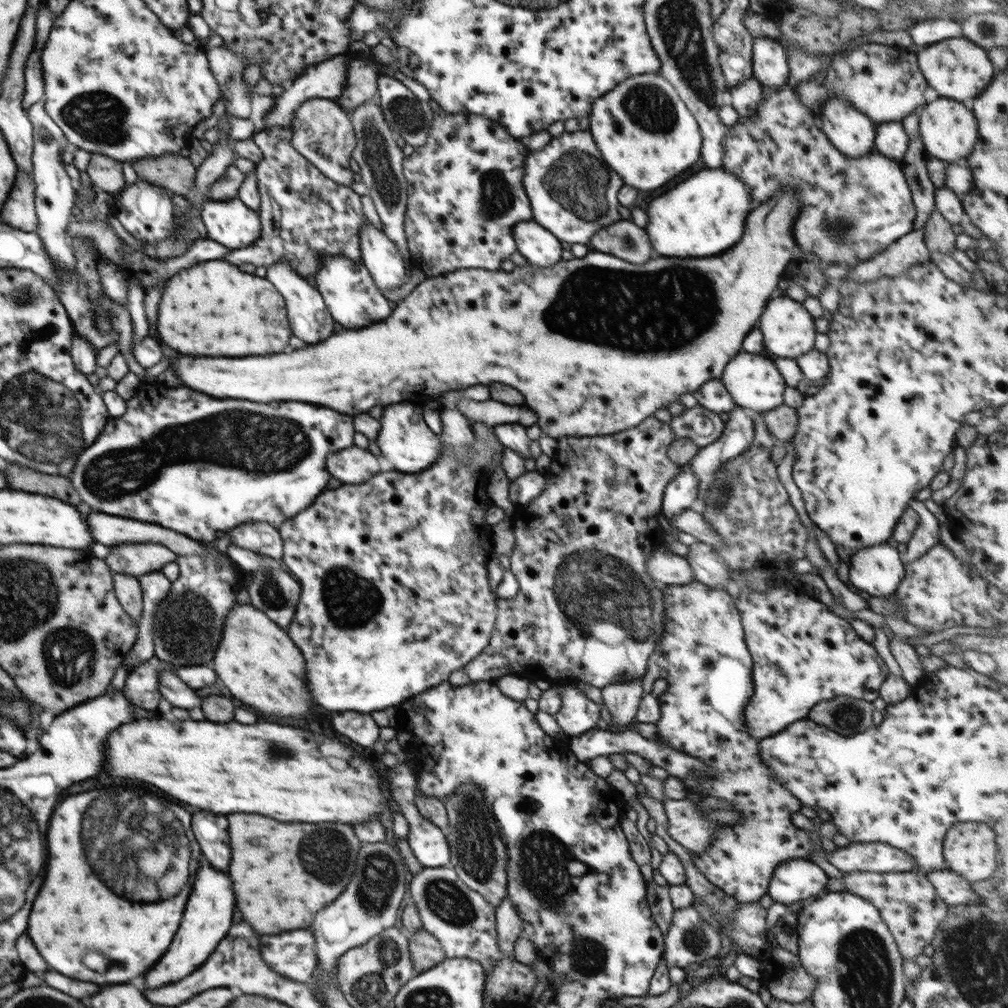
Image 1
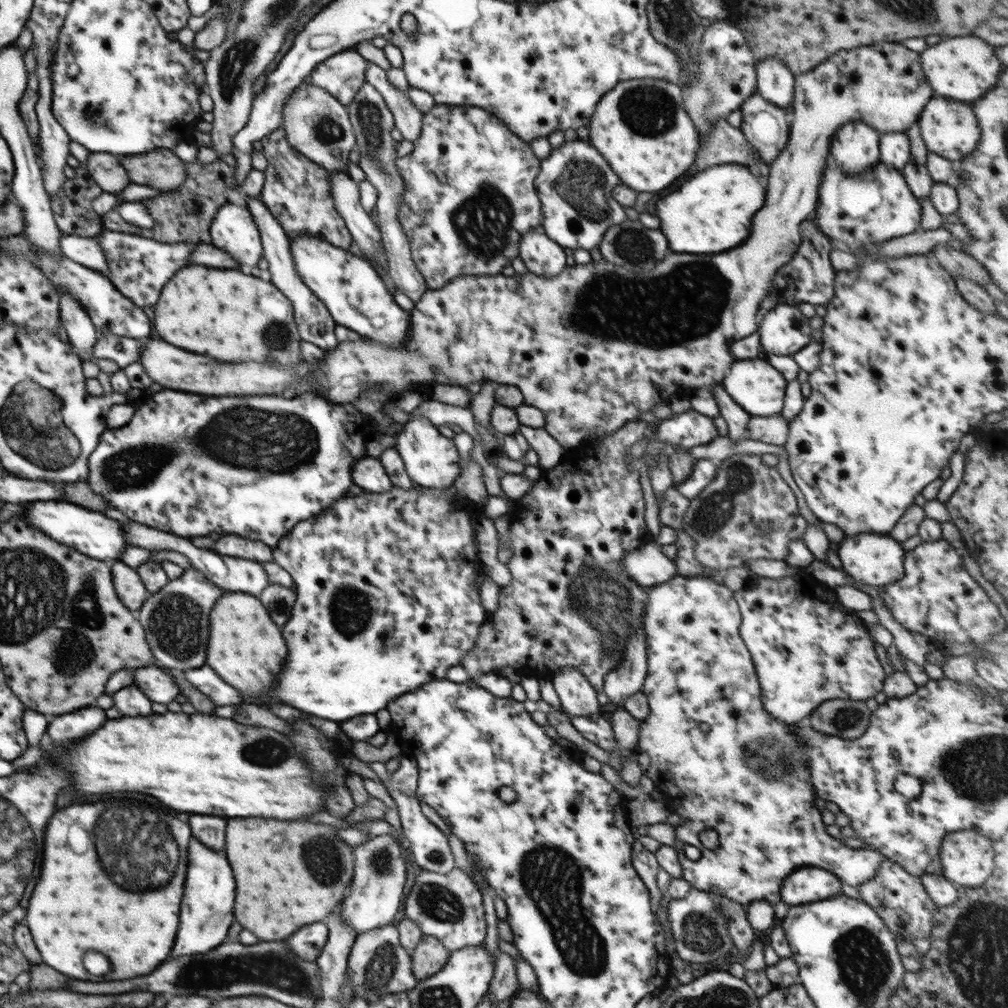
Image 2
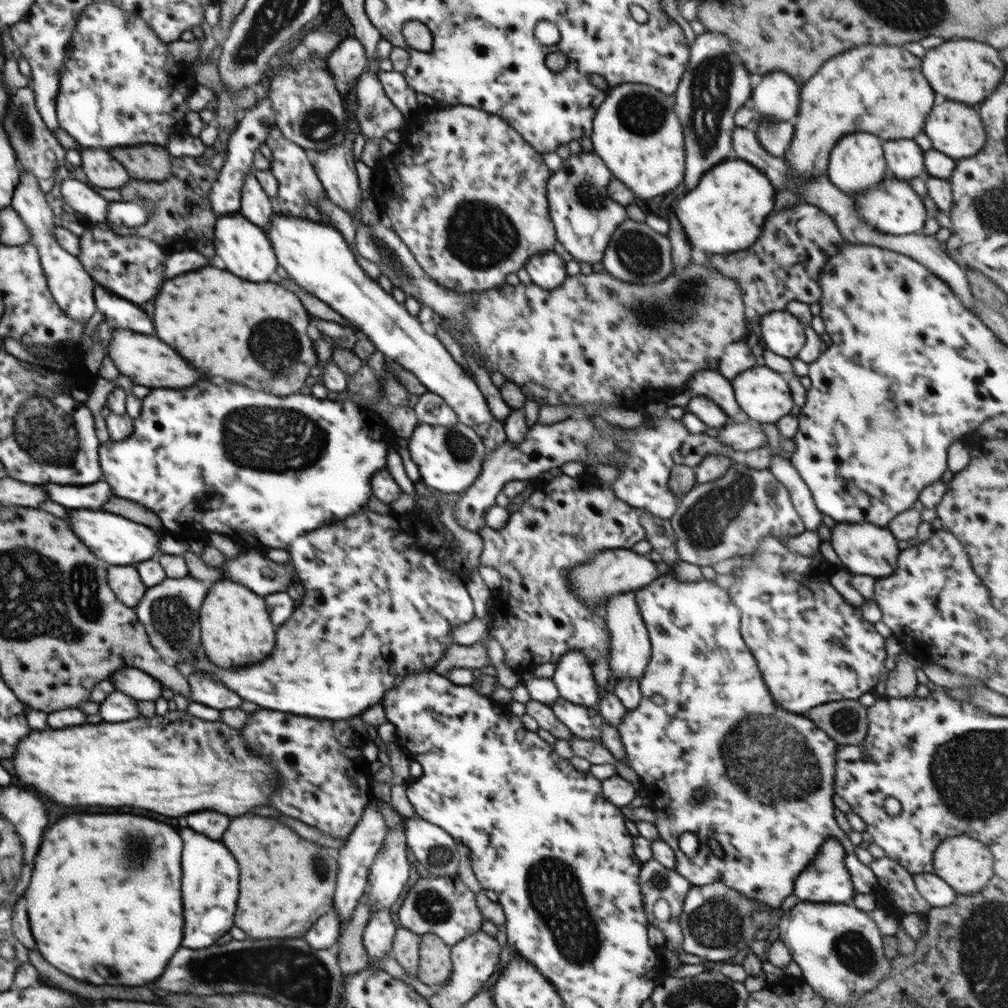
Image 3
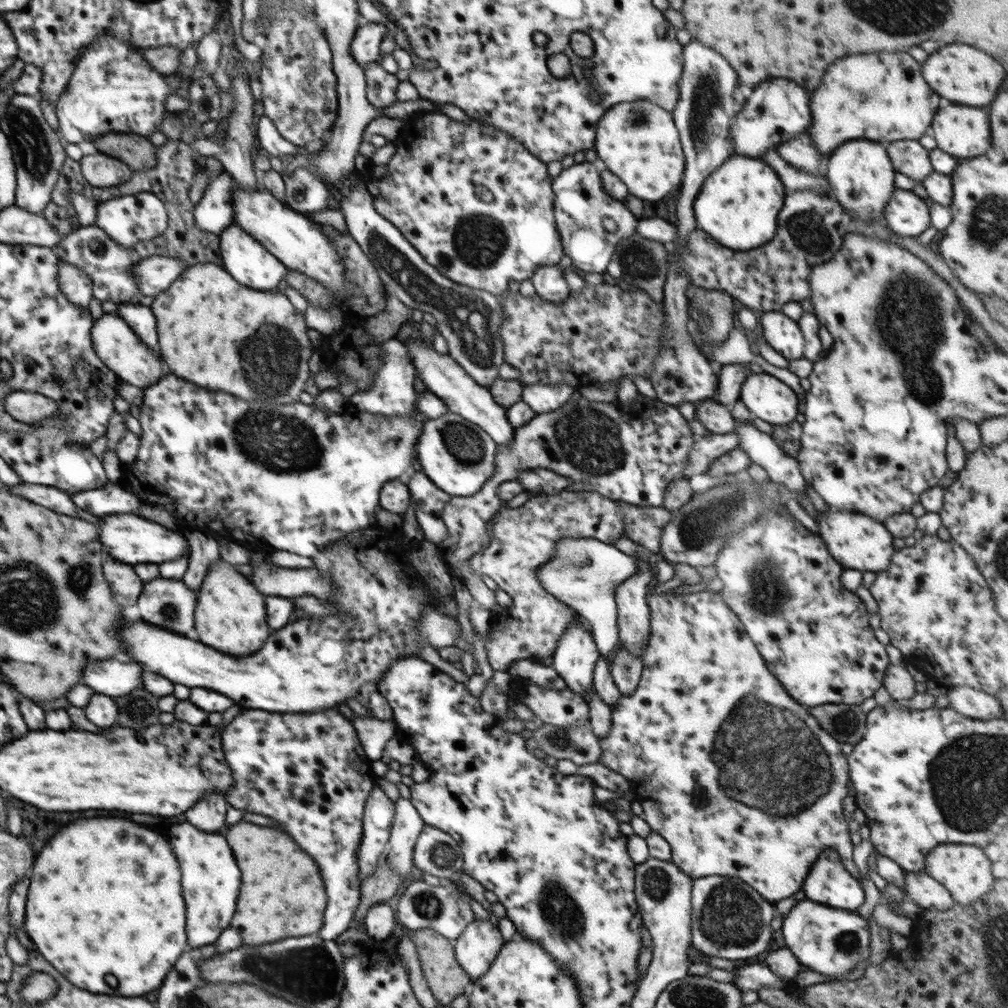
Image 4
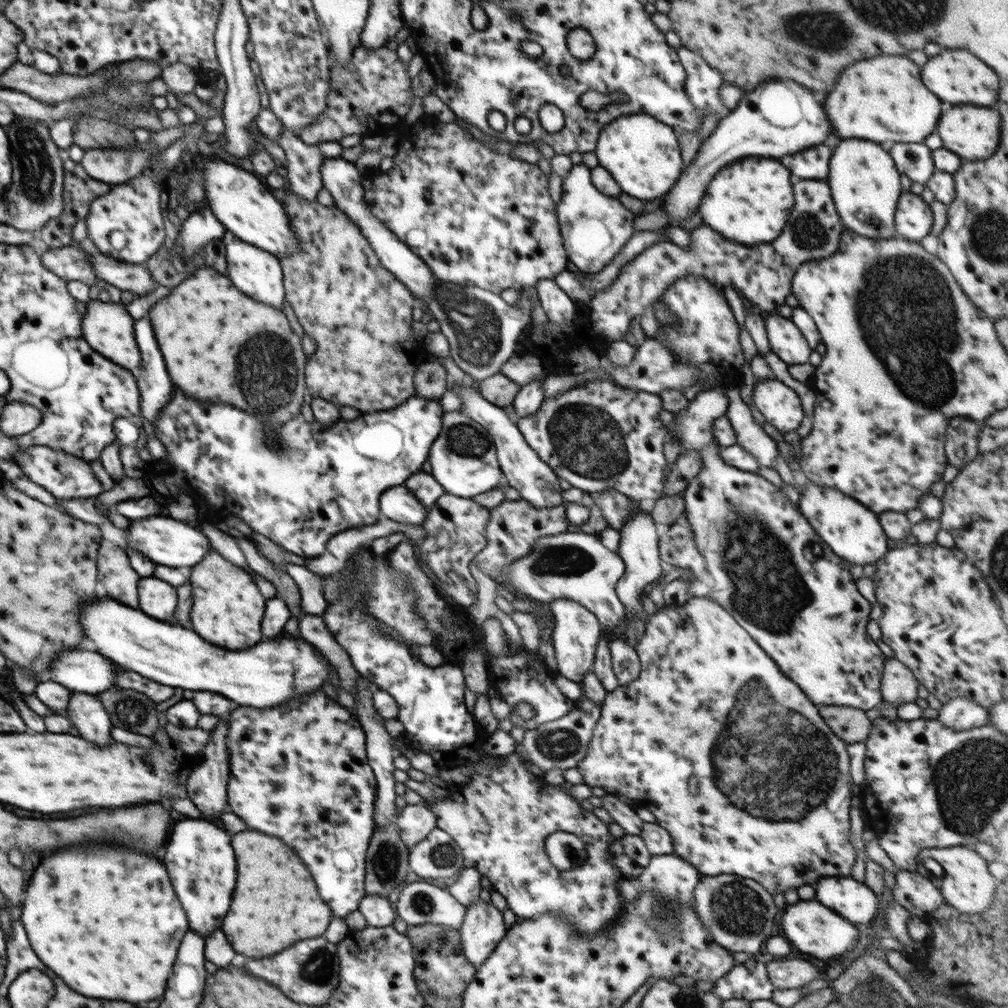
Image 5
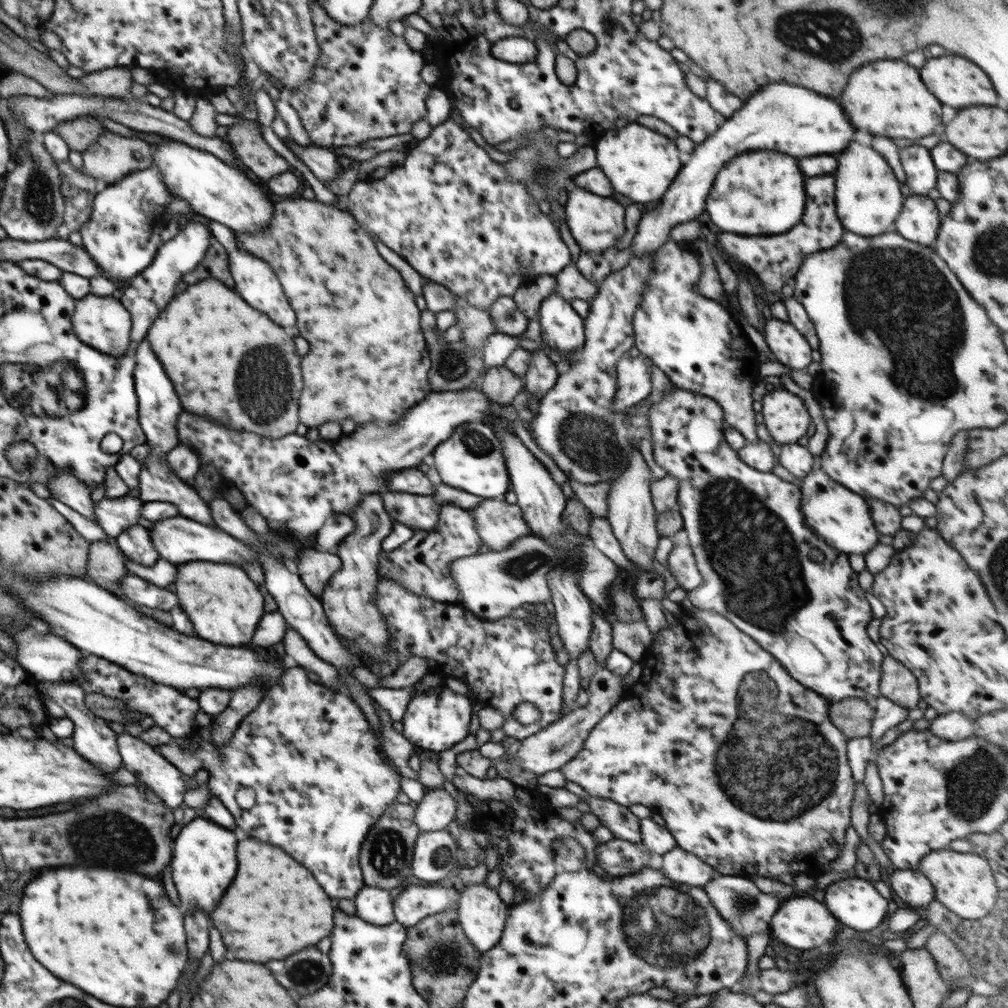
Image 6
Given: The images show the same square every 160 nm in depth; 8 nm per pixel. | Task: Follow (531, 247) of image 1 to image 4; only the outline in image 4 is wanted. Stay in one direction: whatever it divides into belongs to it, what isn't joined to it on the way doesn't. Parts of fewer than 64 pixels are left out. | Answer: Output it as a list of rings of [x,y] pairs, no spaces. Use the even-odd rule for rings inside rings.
[[[559,266],[538,267],[531,281],[537,295],[548,302],[556,304],[568,301],[570,297],[566,278]]]

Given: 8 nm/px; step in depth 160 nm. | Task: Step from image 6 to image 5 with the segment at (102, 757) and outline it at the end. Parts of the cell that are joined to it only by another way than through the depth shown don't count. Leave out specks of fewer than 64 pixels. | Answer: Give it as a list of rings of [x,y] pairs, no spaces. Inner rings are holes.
[[[73,691],[67,714],[84,740],[98,746],[108,746],[112,742],[112,722],[96,696]]]

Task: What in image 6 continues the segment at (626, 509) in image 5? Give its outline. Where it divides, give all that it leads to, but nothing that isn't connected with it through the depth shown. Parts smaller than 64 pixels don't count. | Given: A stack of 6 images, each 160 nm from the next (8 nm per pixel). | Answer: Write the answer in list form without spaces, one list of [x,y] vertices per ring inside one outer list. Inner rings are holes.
[[[570,479],[569,483],[574,496],[578,497],[578,501],[580,501],[592,515],[605,518],[608,510],[610,482],[584,484],[580,481]]]

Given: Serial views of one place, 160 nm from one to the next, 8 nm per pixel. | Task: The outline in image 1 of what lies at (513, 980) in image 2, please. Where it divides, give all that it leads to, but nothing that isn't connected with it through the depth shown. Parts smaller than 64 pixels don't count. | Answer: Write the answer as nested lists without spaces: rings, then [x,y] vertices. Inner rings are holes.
[[[506,897],[495,910],[497,943],[504,956],[511,956],[515,959],[515,942],[522,934],[522,919],[512,904]]]

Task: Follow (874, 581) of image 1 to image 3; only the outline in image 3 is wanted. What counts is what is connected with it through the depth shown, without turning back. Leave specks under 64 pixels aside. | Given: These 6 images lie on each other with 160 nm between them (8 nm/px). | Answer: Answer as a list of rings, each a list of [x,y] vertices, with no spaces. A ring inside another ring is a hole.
[[[836,523],[830,531],[830,542],[838,558],[843,562],[845,573],[866,575],[875,579],[890,576],[898,568],[898,539],[887,529],[872,523]]]

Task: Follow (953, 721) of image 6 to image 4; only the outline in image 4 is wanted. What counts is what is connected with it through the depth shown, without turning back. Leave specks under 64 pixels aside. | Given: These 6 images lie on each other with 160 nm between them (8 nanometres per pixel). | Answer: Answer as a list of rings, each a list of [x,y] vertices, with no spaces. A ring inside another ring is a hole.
[[[969,685],[951,688],[946,691],[949,708],[974,720],[1004,719],[1004,710],[997,696]]]

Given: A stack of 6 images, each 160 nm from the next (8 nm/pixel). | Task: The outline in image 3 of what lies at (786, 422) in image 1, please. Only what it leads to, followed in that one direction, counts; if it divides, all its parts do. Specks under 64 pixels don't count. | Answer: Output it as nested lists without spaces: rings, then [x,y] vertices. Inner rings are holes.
[[[751,419],[730,421],[720,430],[717,437],[724,446],[744,452],[762,447],[766,439],[767,435],[762,431],[760,422]]]

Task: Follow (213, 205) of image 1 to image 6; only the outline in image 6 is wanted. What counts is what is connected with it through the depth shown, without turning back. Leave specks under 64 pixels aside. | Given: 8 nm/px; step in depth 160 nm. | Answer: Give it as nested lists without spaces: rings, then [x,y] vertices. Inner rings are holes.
[[[211,221],[209,225],[210,231],[212,232],[212,237],[218,240],[219,244],[222,244],[228,252],[228,264],[230,267],[230,272],[232,273],[235,292],[241,298],[244,298],[252,308],[260,310],[266,316],[270,317],[278,326],[286,328],[286,326],[294,326],[297,324],[297,318],[294,309],[290,306],[286,294],[284,294],[283,287],[280,281],[278,281],[278,276],[275,275],[273,268],[270,264],[264,263],[262,259],[256,257],[255,255],[250,255],[242,249],[238,249],[238,243],[236,243],[236,235],[234,232],[224,224],[219,224],[219,222]]]

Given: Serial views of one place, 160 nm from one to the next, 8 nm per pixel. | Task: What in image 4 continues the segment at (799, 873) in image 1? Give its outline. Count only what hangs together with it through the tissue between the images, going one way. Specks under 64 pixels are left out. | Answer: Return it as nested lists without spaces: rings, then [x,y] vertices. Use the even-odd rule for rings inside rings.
[[[834,849],[822,852],[805,878],[803,891],[806,899],[832,908],[857,912],[864,904],[861,881],[845,869]]]

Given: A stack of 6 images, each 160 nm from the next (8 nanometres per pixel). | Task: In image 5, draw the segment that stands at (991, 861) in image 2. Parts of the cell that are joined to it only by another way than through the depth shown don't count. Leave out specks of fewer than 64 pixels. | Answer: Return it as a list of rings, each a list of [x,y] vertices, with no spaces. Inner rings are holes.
[[[964,846],[921,850],[917,856],[916,871],[924,878],[930,878],[930,882],[942,894],[946,905],[954,907],[963,914],[983,913],[996,898],[998,880],[989,868],[989,861]]]

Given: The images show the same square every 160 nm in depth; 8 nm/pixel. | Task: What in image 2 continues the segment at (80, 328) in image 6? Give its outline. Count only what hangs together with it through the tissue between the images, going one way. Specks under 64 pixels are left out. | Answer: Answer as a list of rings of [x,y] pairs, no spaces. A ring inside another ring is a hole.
[[[876,42],[866,44],[866,46],[859,46],[850,50],[840,50],[836,54],[830,55],[825,61],[818,63],[812,70],[808,72],[795,75],[795,93],[793,104],[790,110],[794,112],[794,121],[790,127],[790,136],[788,144],[781,150],[781,153],[770,164],[770,172],[766,178],[766,192],[770,194],[765,198],[766,204],[762,210],[756,212],[754,220],[752,220],[752,234],[750,238],[736,250],[727,251],[724,254],[712,254],[708,256],[688,256],[688,254],[669,253],[662,262],[658,263],[650,272],[629,272],[625,268],[618,267],[608,261],[600,260],[594,262],[591,260],[586,265],[566,266],[560,274],[551,276],[546,279],[545,276],[538,276],[532,274],[531,271],[525,274],[515,273],[512,276],[504,276],[501,274],[470,274],[468,276],[459,276],[454,279],[452,283],[446,284],[446,287],[440,289],[429,289],[422,295],[422,299],[414,302],[414,308],[409,312],[410,315],[410,330],[409,338],[403,342],[401,346],[384,346],[371,338],[362,338],[358,341],[344,341],[338,343],[336,348],[332,351],[324,352],[324,359],[320,361],[318,366],[316,364],[310,366],[304,360],[296,365],[296,370],[286,370],[278,368],[278,366],[270,366],[268,364],[258,364],[258,362],[250,362],[250,364],[218,364],[216,360],[210,360],[206,356],[194,356],[182,348],[176,348],[160,338],[148,338],[148,342],[143,342],[142,356],[138,363],[142,364],[146,374],[152,378],[153,382],[158,382],[164,389],[193,392],[198,394],[206,394],[206,396],[248,396],[248,394],[264,394],[264,395],[277,395],[282,394],[285,388],[294,388],[296,394],[298,392],[313,391],[310,388],[311,384],[304,380],[306,374],[315,374],[318,378],[318,388],[324,392],[320,395],[329,401],[337,402],[338,404],[346,404],[358,398],[364,388],[374,388],[378,386],[378,390],[382,392],[391,392],[394,397],[398,396],[404,391],[412,389],[414,384],[430,384],[433,387],[439,384],[443,385],[456,385],[458,387],[466,387],[471,382],[488,382],[492,381],[494,384],[509,384],[518,387],[524,396],[526,405],[534,405],[539,408],[544,414],[546,424],[544,428],[555,438],[564,448],[576,448],[578,443],[582,442],[585,436],[606,436],[616,432],[620,427],[623,427],[628,421],[637,420],[642,412],[652,410],[653,406],[662,402],[674,402],[678,395],[683,393],[684,390],[698,389],[701,387],[711,388],[713,385],[721,384],[722,379],[727,374],[726,370],[730,369],[730,364],[733,364],[734,357],[730,351],[731,344],[734,341],[746,338],[750,334],[754,334],[758,330],[756,318],[758,318],[758,306],[768,296],[768,288],[770,282],[774,280],[774,273],[778,268],[788,264],[792,260],[792,256],[798,251],[801,244],[801,224],[802,221],[807,220],[811,215],[816,212],[817,203],[819,200],[819,186],[823,179],[823,171],[827,163],[827,157],[830,156],[831,140],[833,134],[847,122],[853,120],[860,120],[868,126],[877,130],[880,134],[886,132],[903,132],[905,133],[914,122],[918,122],[921,112],[924,107],[934,97],[933,88],[928,84],[924,71],[920,68],[921,56],[918,53],[904,47],[901,43]]]

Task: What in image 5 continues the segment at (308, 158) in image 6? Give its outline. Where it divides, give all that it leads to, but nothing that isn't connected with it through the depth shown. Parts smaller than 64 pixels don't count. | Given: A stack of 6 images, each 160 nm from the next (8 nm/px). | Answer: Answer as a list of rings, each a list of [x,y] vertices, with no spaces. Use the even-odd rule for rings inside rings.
[[[341,156],[324,159],[321,164],[321,179],[323,187],[333,196],[334,205],[342,209],[350,220],[354,220],[364,238],[368,239],[382,267],[386,267],[396,280],[400,280],[410,290],[417,305],[421,300],[427,302],[433,318],[440,323],[441,334],[447,342],[447,354],[454,363],[471,376],[476,384],[500,373],[501,367],[520,351],[517,338],[521,336],[523,327],[531,324],[532,307],[540,302],[536,286],[521,290],[519,305],[512,306],[492,292],[477,287],[443,283],[436,279],[418,255],[412,253],[406,244],[400,243],[394,233],[390,233],[384,222],[378,221],[371,214],[364,200],[361,174],[353,162]]]

